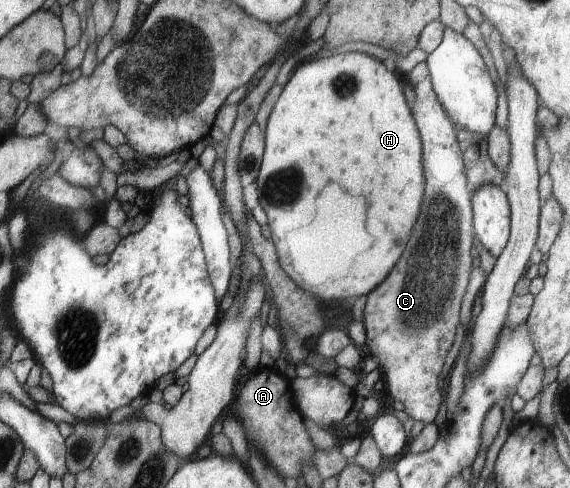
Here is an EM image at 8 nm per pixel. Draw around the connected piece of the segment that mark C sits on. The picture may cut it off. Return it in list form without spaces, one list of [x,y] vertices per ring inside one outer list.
[[[431,91],[425,99],[413,101],[411,113],[418,125],[421,138],[423,174],[426,177],[426,193],[423,193],[421,212],[415,221],[415,229],[411,231],[411,241],[407,241],[407,253],[399,257],[398,263],[384,281],[373,291],[367,293],[367,302],[363,309],[363,326],[365,326],[365,342],[367,355],[376,358],[378,368],[383,372],[383,382],[387,386],[389,396],[400,402],[403,411],[414,421],[423,424],[434,422],[439,405],[441,391],[437,387],[439,371],[443,365],[443,357],[453,343],[455,327],[459,321],[459,303],[465,293],[465,285],[471,271],[471,199],[467,191],[467,179],[461,161],[462,151],[457,146],[453,123],[443,110],[439,99]]]

